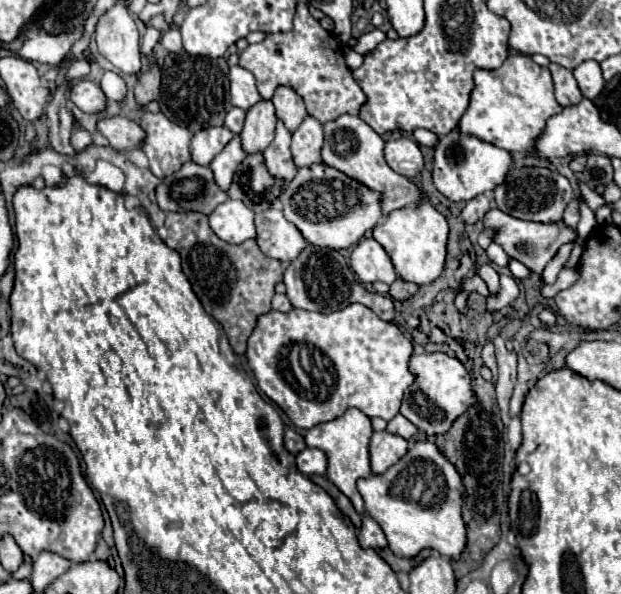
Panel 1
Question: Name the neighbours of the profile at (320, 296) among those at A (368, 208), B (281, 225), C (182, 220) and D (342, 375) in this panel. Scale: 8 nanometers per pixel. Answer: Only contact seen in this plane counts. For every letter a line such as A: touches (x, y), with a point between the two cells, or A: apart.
A: touches (323, 247)
B: touches (297, 256)
C: touches (283, 273)
D: touches (343, 308)

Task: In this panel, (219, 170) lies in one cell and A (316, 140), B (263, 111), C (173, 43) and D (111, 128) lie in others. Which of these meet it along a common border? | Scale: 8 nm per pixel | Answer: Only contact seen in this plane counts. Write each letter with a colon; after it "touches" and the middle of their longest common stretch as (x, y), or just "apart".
A: apart
B: touches (240, 144)
C: apart
D: apart

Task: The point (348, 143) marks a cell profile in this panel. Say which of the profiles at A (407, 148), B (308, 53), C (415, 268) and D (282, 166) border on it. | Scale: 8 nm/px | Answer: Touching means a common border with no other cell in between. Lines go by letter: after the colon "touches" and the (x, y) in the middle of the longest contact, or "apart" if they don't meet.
A: touches (390, 166)
B: touches (340, 115)
C: touches (405, 206)
D: apart

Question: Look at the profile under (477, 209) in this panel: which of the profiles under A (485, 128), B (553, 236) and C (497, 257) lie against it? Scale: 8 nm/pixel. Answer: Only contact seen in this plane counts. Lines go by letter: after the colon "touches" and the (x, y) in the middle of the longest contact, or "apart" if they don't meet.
A: apart
B: touches (485, 214)
C: apart

